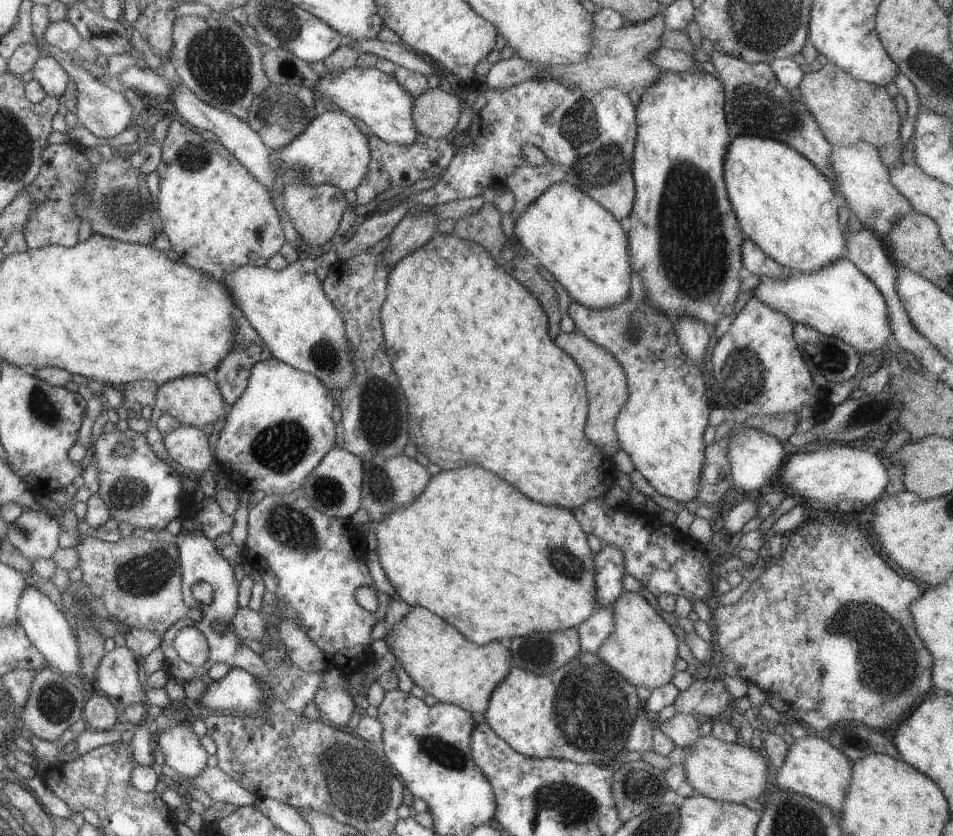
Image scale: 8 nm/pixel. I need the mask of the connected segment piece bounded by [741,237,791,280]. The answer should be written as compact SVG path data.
M744 237L741 242L741 265L744 273L758 277L767 276L771 280L781 280L791 276L789 270L779 266L765 256L763 252L749 238Z

